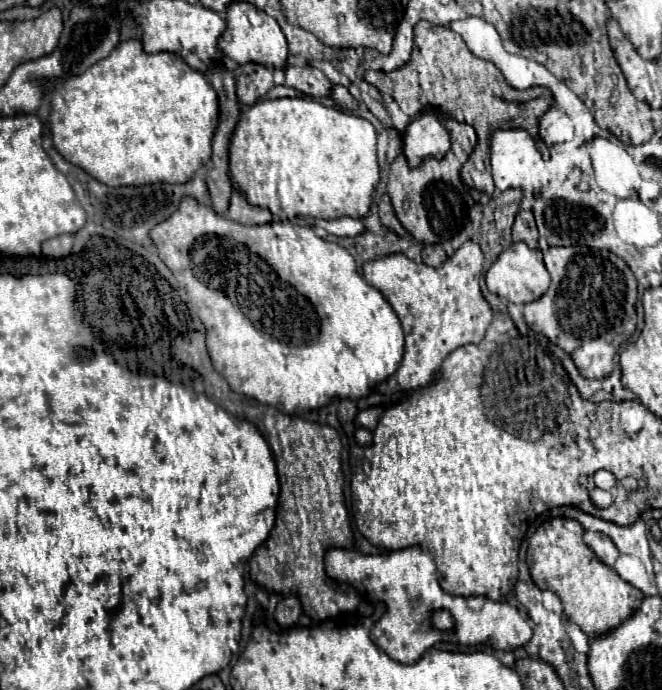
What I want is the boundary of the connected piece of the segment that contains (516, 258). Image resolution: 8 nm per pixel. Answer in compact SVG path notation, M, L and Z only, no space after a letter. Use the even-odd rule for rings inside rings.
M512 243L508 249L504 249L498 259L490 265L486 273L486 287L490 293L510 301L510 303L530 303L536 301L544 291L548 291L550 275L544 267L542 255L538 249L530 249L526 243Z

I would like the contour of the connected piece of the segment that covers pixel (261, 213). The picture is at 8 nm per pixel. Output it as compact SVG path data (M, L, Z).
M238 191L232 193L228 217L232 221L244 223L244 225L264 225L264 223L270 223L272 221L272 213L268 209L250 207L250 203Z

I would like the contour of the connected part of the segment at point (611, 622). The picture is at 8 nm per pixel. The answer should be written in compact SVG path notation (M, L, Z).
M554 517L542 523L530 537L526 561L532 581L540 589L550 589L562 599L568 621L580 625L580 629L588 635L600 635L626 621L640 607L644 595L620 579L612 567L600 563L594 551L584 543L582 533L584 529L576 523L576 519Z

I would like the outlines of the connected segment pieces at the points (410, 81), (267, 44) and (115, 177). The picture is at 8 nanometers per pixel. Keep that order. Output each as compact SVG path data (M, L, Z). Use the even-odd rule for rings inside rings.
M420 21L420 23L414 27L414 47L408 63L389 73L384 71L370 73L370 84L374 85L381 93L391 95L398 105L400 105L400 109L402 109L406 115L410 115L410 117L414 117L414 115L420 111L420 107L422 107L424 103L432 103L434 107L438 107L444 115L448 115L448 117L452 117L452 119L454 119L454 115L456 115L456 119L458 119L460 113L462 113L464 123L468 123L468 125L472 125L472 127L476 129L478 145L484 147L484 149L488 149L492 133L494 133L496 129L500 129L502 125L512 123L516 117L520 117L520 127L524 127L524 129L532 135L532 139L540 141L540 135L538 135L538 119L542 117L542 113L544 113L544 111L548 109L548 105L552 103L552 95L546 93L546 89L542 89L542 87L530 87L530 89L524 89L524 91L518 91L518 89L510 87L510 85L504 81L502 73L500 73L490 61L478 59L478 57L474 57L474 55L468 51L468 47L466 47L466 43L462 41L460 35L456 35L456 33L448 27L432 25L432 23L428 23L428 21ZM374 77L382 77L382 85L374 85L374 81L372 81Z
M232 3L228 7L226 23L228 23L228 27L218 41L218 45L226 57L236 61L238 65L260 63L268 69L286 69L290 49L288 49L288 41L286 41L282 29L274 17L266 15L264 11L258 11L250 3Z
M126 39L126 41L118 43L112 49L112 55L108 55L100 63L92 65L82 75L76 75L76 77L70 77L70 79L56 79L56 83L48 83L48 95L50 95L48 123L50 123L54 147L58 149L58 153L66 161L78 165L80 169L84 169L88 175L92 175L94 179L98 179L104 185L126 187L126 185L148 185L148 183L186 183L212 155L212 135L214 135L216 125L218 125L216 91L204 79L202 73L190 69L178 55L172 55L172 53L146 53L140 39Z

